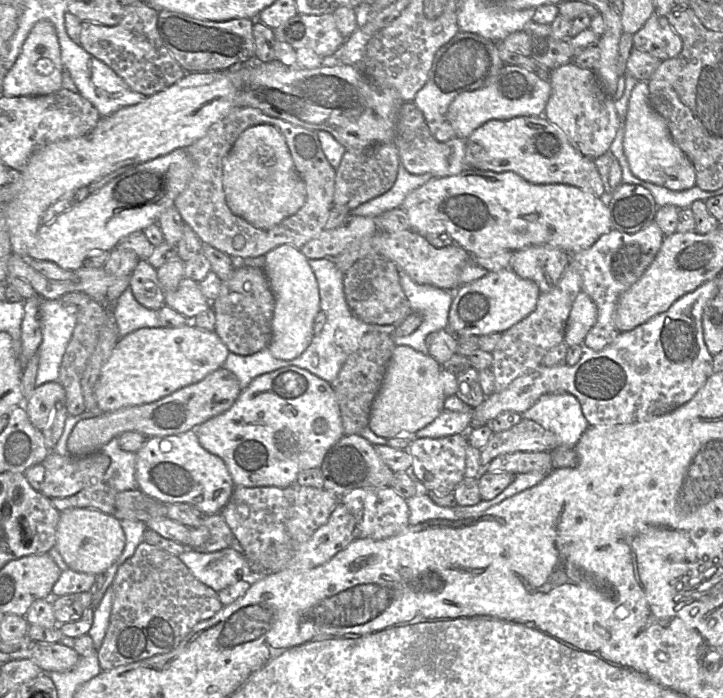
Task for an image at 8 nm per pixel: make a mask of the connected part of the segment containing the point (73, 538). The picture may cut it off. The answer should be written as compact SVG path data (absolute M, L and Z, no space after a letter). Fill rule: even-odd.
M71 508L61 512L55 547L71 570L104 574L120 557L125 544L125 533L115 516L94 508Z

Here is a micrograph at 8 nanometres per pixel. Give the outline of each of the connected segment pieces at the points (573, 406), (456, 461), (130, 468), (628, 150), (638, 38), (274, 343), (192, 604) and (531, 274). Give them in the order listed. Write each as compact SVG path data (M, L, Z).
M570 393L544 395L521 416L556 434L563 448L575 448L590 426L579 400Z
M455 434L442 438L415 438L407 451L413 459L413 478L427 491L437 494L454 492L465 478L466 450L469 443L465 434Z
M119 436L113 438L101 450L110 457L111 463L105 473L105 480L116 492L138 489L136 481L136 452L127 452L119 446Z
M639 81L632 90L623 145L630 170L637 178L673 191L689 190L696 185L696 173L691 161L672 140L664 118L650 105L646 81Z
M653 13L633 34L634 48L647 52L661 61L674 58L683 48L681 37L672 28L667 17Z
M280 245L265 255L263 271L275 299L272 322L272 339L267 347L271 354L281 360L299 357L310 345L313 323L320 312L319 288L309 259L292 245Z
M145 541L118 568L112 587L114 601L109 626L102 646L98 650L98 659L102 671L173 651L196 624L213 617L223 607L218 593L200 582L178 556L152 546Z
M539 245L513 251L510 269L523 279L537 284L540 293L551 291L564 274L570 253L559 248Z

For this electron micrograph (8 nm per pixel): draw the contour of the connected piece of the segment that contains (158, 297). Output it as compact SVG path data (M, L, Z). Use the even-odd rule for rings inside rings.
M140 260L130 276L129 287L144 307L158 311L164 305L164 291L156 269L147 260Z

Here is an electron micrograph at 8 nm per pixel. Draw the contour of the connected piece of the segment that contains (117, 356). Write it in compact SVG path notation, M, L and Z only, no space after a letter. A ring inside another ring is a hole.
M192 321L180 327L137 329L117 341L101 369L95 389L98 409L113 412L162 399L222 367L229 352L215 331L200 329Z

